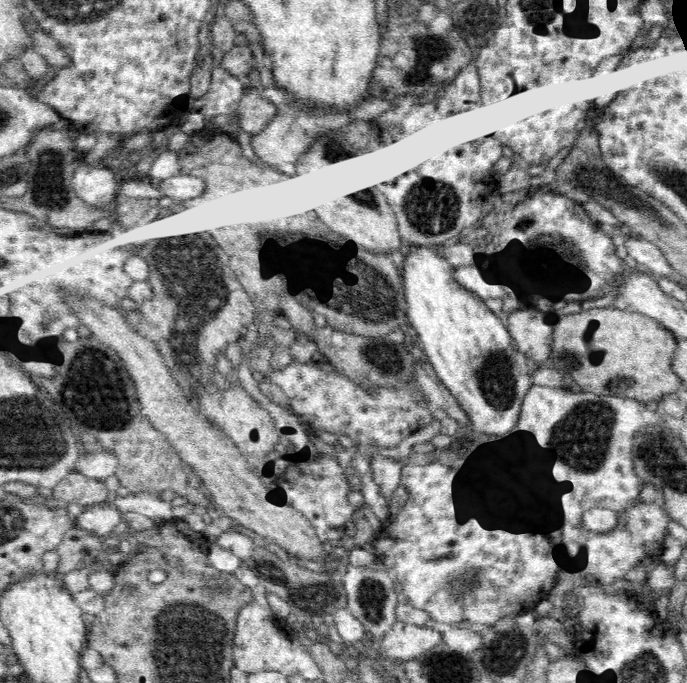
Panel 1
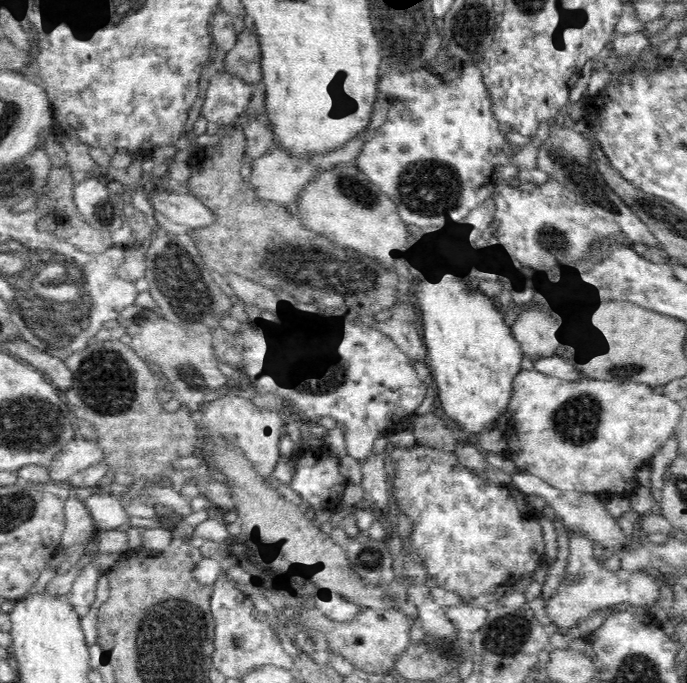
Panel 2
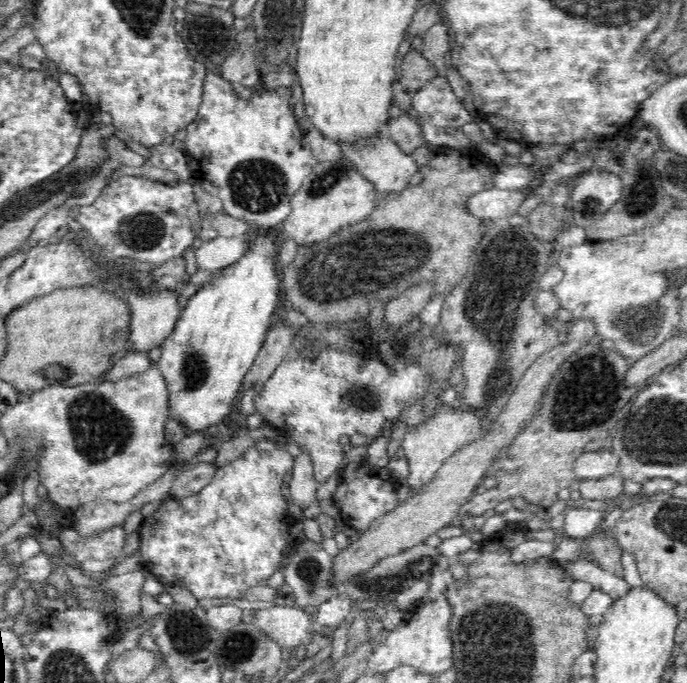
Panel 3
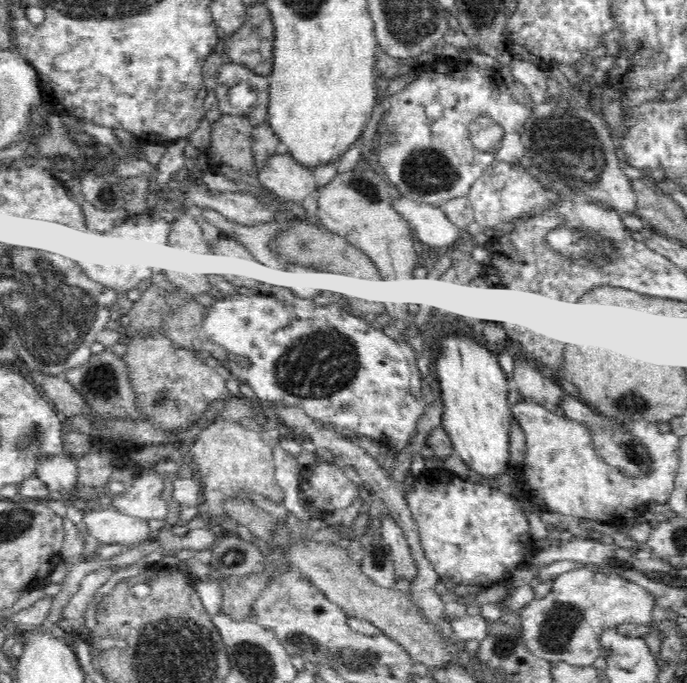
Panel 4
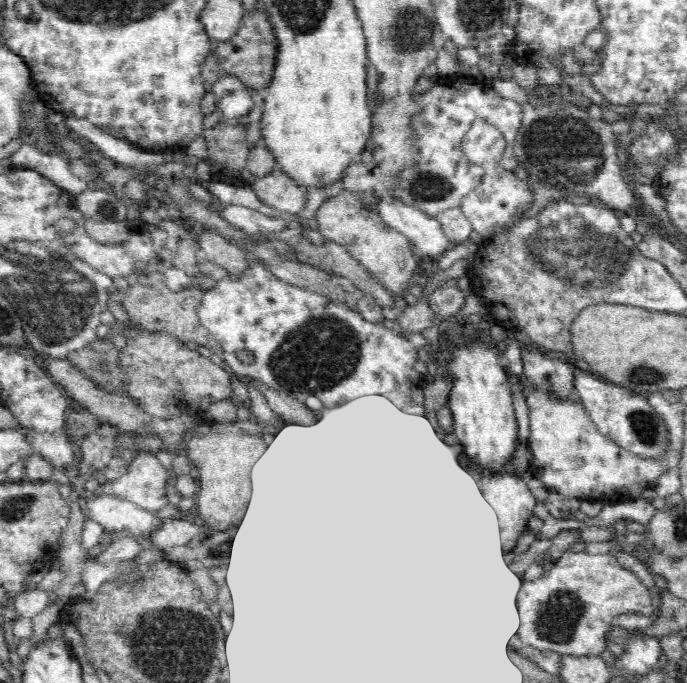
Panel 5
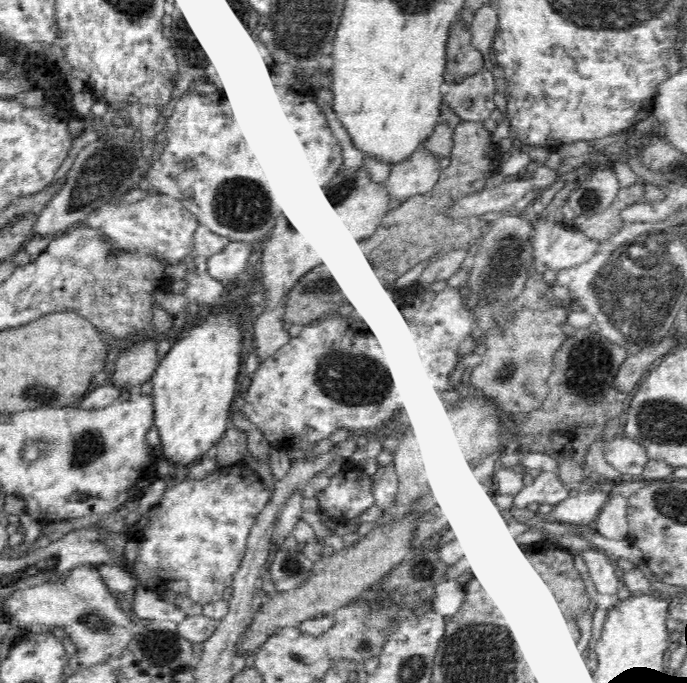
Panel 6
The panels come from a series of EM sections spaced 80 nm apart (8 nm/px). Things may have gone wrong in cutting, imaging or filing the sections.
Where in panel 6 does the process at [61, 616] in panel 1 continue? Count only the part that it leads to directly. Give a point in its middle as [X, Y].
[628, 654]

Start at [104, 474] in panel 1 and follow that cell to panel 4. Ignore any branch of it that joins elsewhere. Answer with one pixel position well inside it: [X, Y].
[60, 472]

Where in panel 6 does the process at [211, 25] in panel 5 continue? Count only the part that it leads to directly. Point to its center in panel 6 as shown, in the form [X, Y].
[484, 23]

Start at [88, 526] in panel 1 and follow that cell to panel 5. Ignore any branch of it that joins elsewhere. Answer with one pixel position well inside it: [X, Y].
[115, 515]

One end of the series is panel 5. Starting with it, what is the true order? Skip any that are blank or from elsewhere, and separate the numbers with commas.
5, 4, 6, 2, 3, 1

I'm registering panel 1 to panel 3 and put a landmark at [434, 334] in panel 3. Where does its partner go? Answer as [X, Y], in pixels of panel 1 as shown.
[258, 325]

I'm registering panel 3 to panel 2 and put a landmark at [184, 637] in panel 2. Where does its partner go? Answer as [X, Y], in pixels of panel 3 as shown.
[484, 641]

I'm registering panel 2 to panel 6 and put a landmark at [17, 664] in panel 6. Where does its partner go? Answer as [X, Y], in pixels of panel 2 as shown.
[650, 647]

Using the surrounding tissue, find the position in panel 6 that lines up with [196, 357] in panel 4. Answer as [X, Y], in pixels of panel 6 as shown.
[495, 347]

